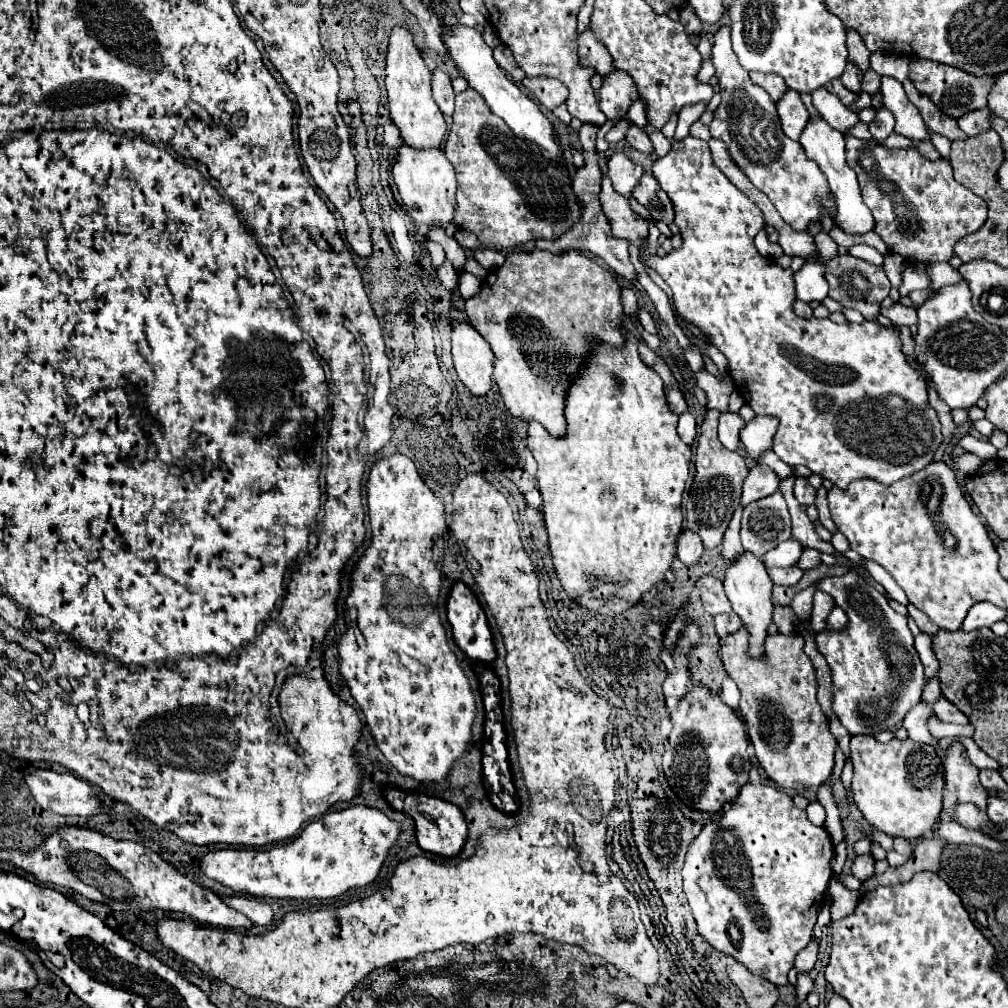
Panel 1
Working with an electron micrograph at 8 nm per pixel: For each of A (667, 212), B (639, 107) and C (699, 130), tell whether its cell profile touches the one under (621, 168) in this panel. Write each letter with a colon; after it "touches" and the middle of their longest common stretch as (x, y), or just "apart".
A: touches (636, 184)
B: apart
C: apart

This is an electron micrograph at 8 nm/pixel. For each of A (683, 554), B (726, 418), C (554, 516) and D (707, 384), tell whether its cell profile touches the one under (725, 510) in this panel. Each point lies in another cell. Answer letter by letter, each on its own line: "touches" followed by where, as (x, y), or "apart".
A: touches (697, 534)
B: touches (719, 439)
C: touches (683, 517)
D: touches (714, 408)

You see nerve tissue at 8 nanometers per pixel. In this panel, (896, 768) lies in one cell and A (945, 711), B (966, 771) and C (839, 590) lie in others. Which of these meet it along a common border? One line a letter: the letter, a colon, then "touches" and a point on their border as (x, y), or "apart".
A: apart
B: touches (944, 773)
C: touches (863, 734)

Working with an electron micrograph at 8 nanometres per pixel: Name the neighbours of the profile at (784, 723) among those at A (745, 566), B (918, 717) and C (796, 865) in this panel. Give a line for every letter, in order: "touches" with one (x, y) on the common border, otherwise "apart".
A: touches (748, 644)
B: apart
C: touches (780, 787)

